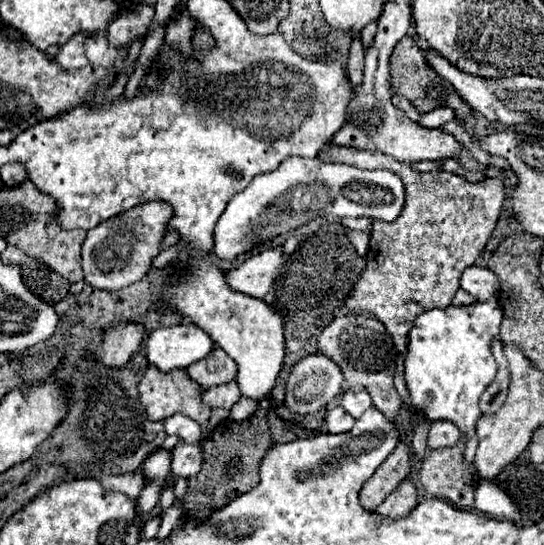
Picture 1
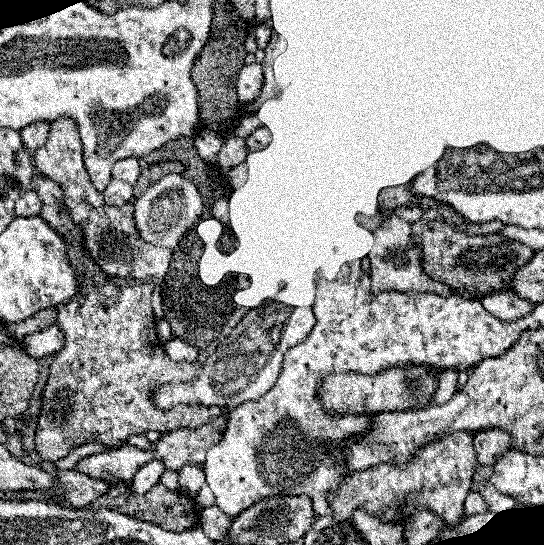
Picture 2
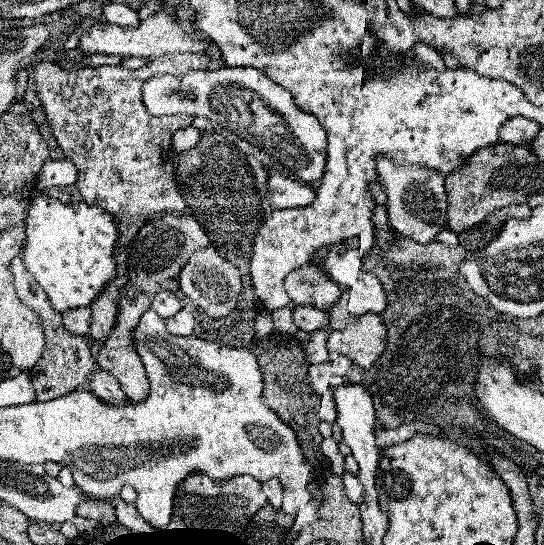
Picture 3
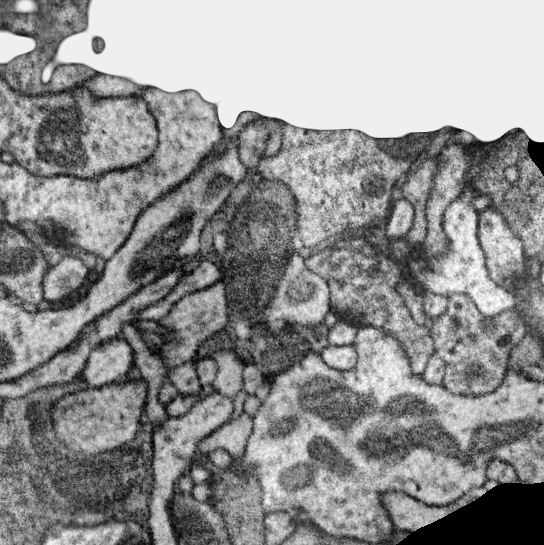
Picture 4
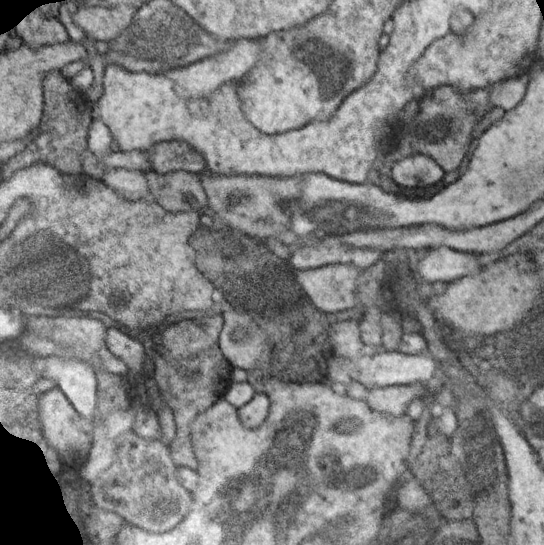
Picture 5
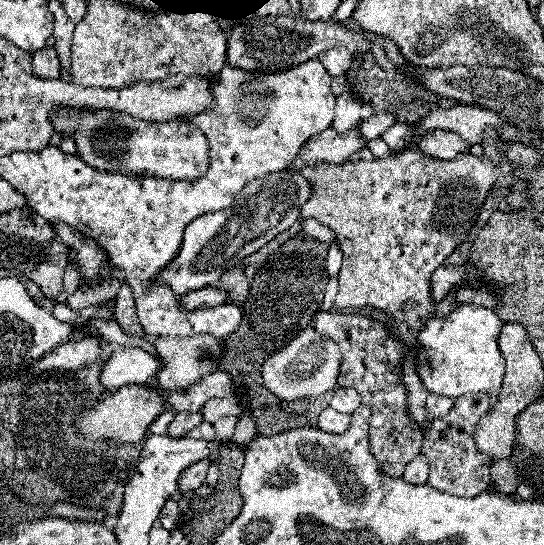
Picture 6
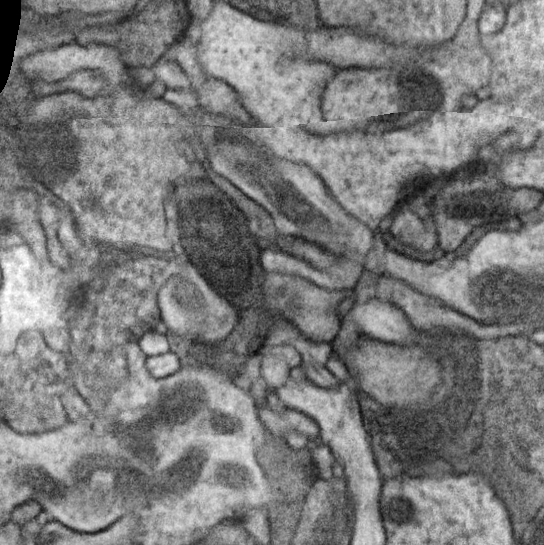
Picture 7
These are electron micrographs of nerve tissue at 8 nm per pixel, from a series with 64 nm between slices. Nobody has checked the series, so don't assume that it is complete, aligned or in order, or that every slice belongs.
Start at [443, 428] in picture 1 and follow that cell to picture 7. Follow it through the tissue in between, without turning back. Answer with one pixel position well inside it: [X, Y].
[58, 341]

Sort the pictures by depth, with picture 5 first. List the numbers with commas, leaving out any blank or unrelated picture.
5, 4, 7, 6, 2, 3, 1

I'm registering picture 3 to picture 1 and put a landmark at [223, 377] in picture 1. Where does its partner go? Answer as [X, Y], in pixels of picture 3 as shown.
[301, 291]

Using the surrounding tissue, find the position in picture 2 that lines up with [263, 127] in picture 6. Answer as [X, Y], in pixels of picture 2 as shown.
[266, 438]

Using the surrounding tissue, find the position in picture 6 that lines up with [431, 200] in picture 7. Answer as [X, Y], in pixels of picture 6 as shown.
[73, 248]

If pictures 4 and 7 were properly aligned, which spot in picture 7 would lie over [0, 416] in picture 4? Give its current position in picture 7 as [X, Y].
[505, 354]

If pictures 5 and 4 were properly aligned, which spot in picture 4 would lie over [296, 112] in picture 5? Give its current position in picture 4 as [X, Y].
[117, 155]

